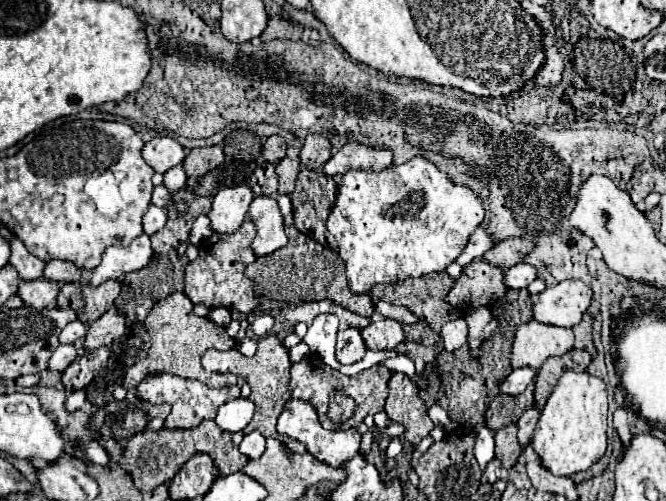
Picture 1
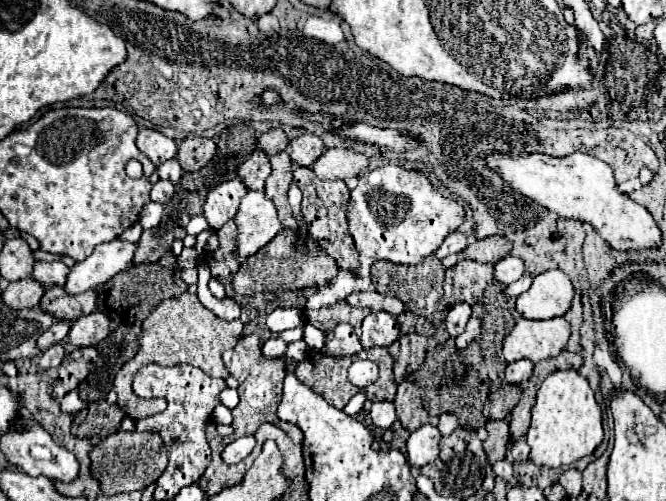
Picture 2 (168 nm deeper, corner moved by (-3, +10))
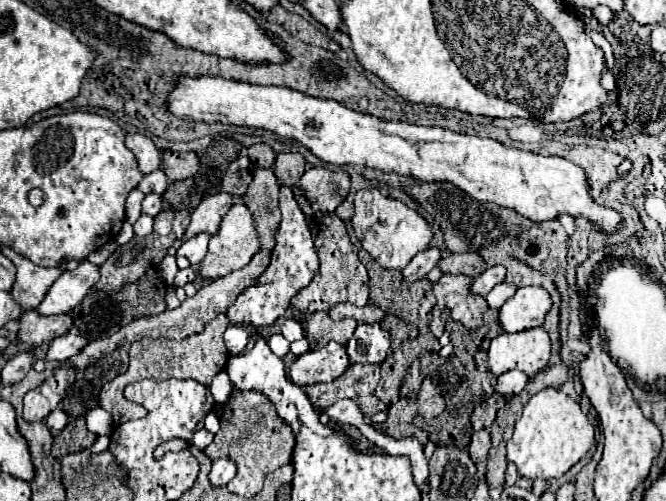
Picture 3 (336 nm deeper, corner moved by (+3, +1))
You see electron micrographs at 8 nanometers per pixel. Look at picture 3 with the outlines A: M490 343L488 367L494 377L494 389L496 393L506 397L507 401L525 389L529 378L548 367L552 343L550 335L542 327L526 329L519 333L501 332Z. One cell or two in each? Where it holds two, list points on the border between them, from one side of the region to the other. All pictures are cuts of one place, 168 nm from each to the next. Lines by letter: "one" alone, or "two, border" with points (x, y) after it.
A: two, border (494, 377), (512, 369), (522, 370), (529, 377)

